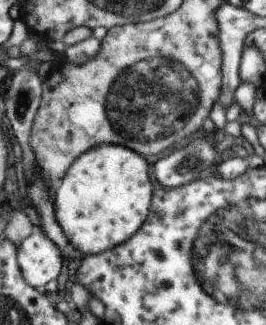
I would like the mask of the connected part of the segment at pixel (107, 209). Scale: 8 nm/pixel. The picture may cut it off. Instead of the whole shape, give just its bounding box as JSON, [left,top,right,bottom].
[54,145,154,257]

